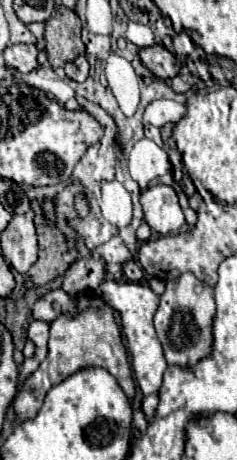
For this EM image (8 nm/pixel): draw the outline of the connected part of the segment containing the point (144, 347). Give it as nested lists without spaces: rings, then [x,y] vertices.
[[[104,281],[100,285],[100,293],[102,293],[102,299],[120,313],[120,319],[122,319],[122,333],[126,335],[126,345],[128,345],[128,351],[132,355],[132,369],[136,373],[136,381],[142,389],[144,395],[150,395],[150,393],[156,393],[162,385],[162,375],[168,367],[166,359],[164,359],[164,351],[162,351],[162,345],[156,337],[156,331],[154,331],[154,325],[152,325],[152,317],[156,313],[156,307],[158,307],[158,295],[152,293],[150,287],[146,285],[140,285],[140,283],[116,283],[116,281]]]

